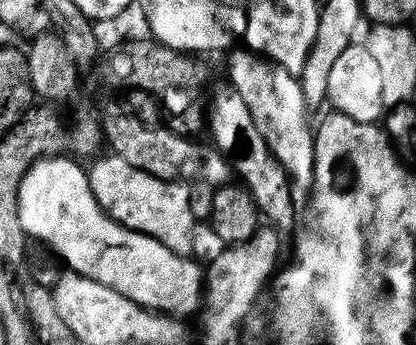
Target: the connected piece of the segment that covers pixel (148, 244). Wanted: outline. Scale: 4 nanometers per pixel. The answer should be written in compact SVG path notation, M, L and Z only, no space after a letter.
M48 156L27 170L19 185L19 219L29 223L30 237L50 246L70 269L129 296L139 306L172 316L196 313L201 306L201 266L190 262L190 257L173 253L161 240L112 220L93 196L88 171L78 164L71 156Z

